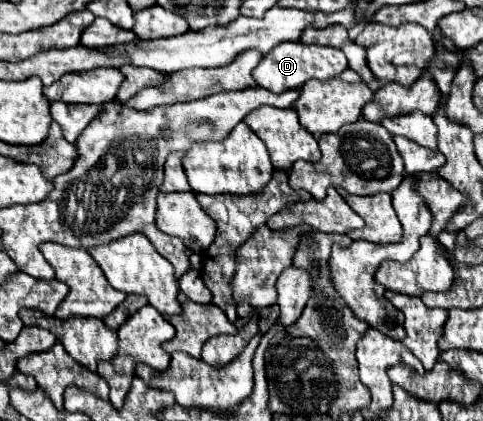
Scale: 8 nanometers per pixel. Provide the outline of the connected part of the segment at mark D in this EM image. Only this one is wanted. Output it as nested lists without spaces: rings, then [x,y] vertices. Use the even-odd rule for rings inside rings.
[[[281,43],[271,49],[269,55],[261,59],[257,69],[253,69],[253,79],[259,87],[269,89],[271,93],[283,93],[285,89],[299,89],[309,79],[333,79],[339,77],[347,69],[347,57],[341,49],[321,47],[321,45],[305,45],[305,43]]]

